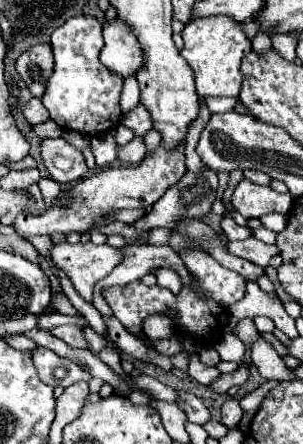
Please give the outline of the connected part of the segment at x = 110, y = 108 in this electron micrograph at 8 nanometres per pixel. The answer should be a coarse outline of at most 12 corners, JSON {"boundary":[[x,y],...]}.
{"boundary":[[71,17],[51,35],[41,103],[83,135],[121,121],[123,81],[99,61],[101,23]]}

